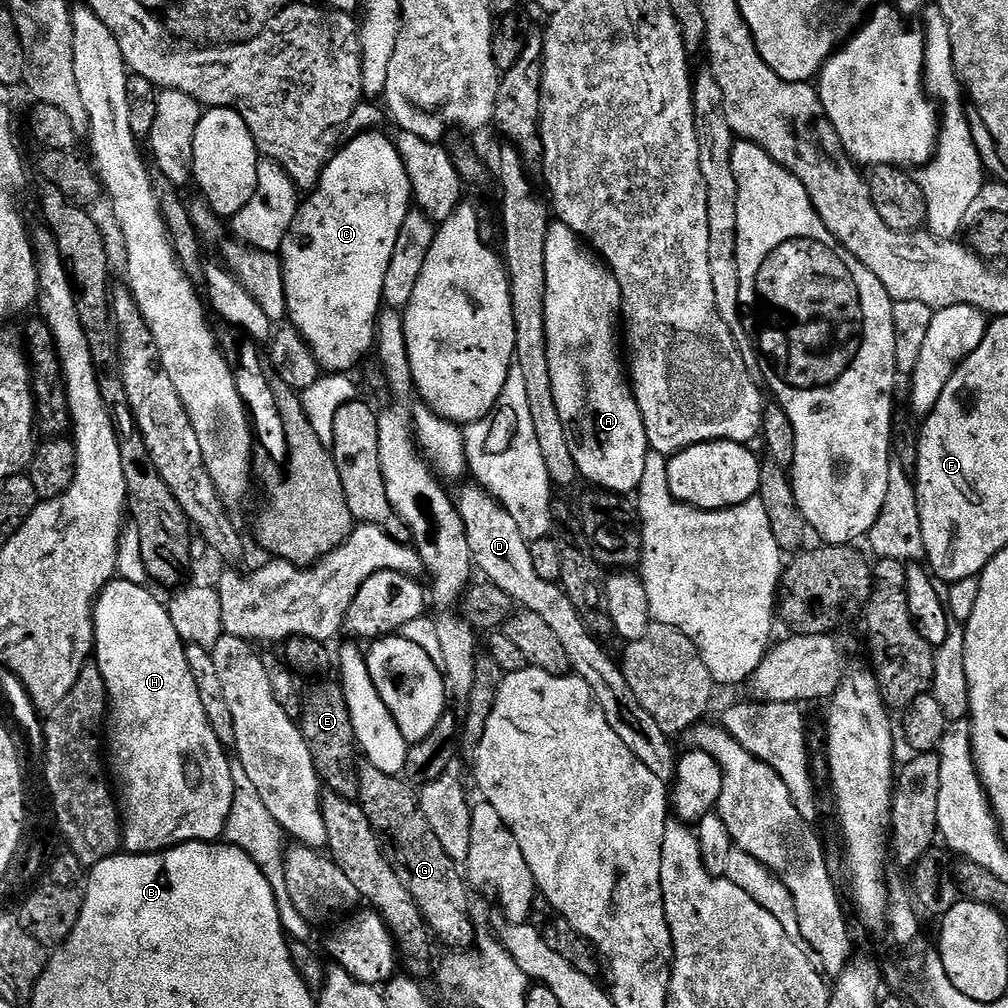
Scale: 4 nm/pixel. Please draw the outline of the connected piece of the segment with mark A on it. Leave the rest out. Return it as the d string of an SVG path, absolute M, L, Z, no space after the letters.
M559 222L548 225L545 256L545 328L550 379L558 417L565 427L566 442L576 463L576 471L592 483L589 485L605 492L635 493L642 482L650 449L642 410L638 410L632 385L626 379L625 365L624 368L620 365L620 356L616 353L616 316L618 320L622 312L618 278L577 232Z

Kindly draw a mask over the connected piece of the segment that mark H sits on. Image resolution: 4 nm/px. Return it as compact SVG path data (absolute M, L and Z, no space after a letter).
M115 579L102 589L92 614L92 625L96 631L94 645L94 662L106 682L108 691L108 714L106 717L106 756L112 759L110 772L120 779L118 788L118 804L122 809L122 848L128 854L145 852L162 852L166 848L175 848L178 844L189 844L195 840L216 842L223 837L224 827L230 818L230 806L234 802L234 778L230 774L232 760L226 753L225 745L220 743L218 734L210 726L210 718L206 718L206 710L202 710L202 698L198 698L198 686L194 686L194 674L190 674L190 666L186 662L186 645L180 639L178 630L174 630L174 622L170 622L167 607L143 584L135 584L129 580Z

